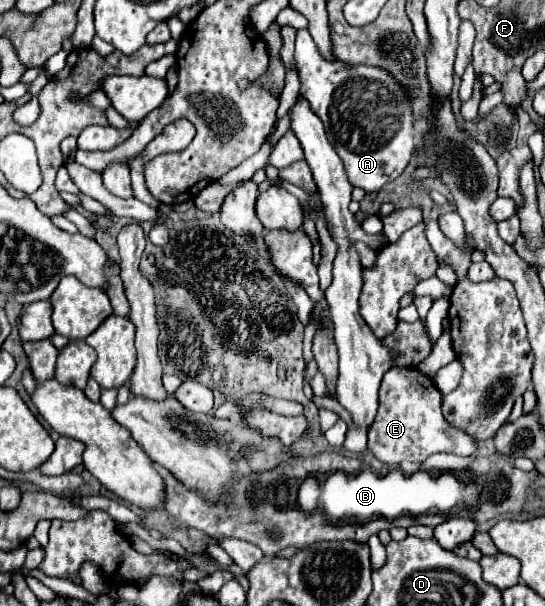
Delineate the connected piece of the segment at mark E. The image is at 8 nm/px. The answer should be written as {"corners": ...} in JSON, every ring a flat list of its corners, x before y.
{"corners":[[392,367,382,379,380,407,368,429,368,449,374,457,388,465,400,465,404,461,422,463,428,455,440,451,470,457,478,447,474,437,446,421,440,401,440,391,432,379,424,377,414,367]]}

